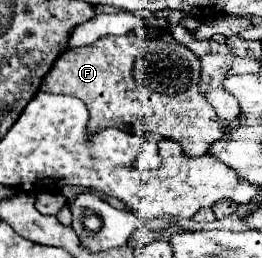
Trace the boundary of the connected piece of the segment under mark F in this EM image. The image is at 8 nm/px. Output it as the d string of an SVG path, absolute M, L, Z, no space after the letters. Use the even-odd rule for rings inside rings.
M139 29L139 35L137 31L131 31L121 37L101 37L91 45L67 51L53 63L51 71L45 75L41 91L79 97L89 111L89 135L95 135L105 127L115 127L139 137L145 133L159 133L165 139L177 141L189 157L203 155L211 143L219 141L225 135L221 131L215 109L209 107L209 101L199 93L197 55L193 55L185 45L177 43L165 29L163 37L155 33L155 39L145 39L145 29Z

